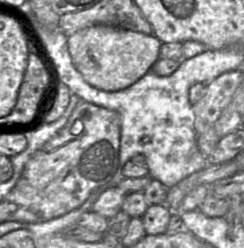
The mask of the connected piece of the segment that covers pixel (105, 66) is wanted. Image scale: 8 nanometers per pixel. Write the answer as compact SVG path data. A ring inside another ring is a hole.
M92 25L67 36L76 69L91 86L103 91L123 90L143 77L160 58L162 42L155 35L107 25Z

